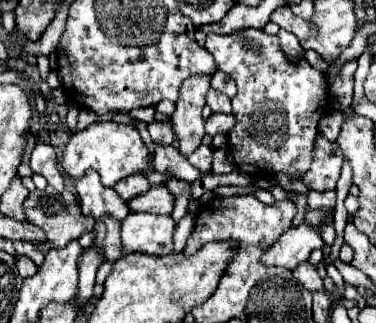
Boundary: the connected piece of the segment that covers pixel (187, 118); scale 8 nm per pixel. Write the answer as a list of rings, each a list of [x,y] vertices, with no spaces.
[[[200,74],[190,76],[182,82],[180,98],[176,102],[176,112],[172,114],[174,132],[178,136],[178,152],[186,158],[190,156],[204,138],[204,118],[202,108],[206,104],[206,92],[210,90],[212,76]]]

